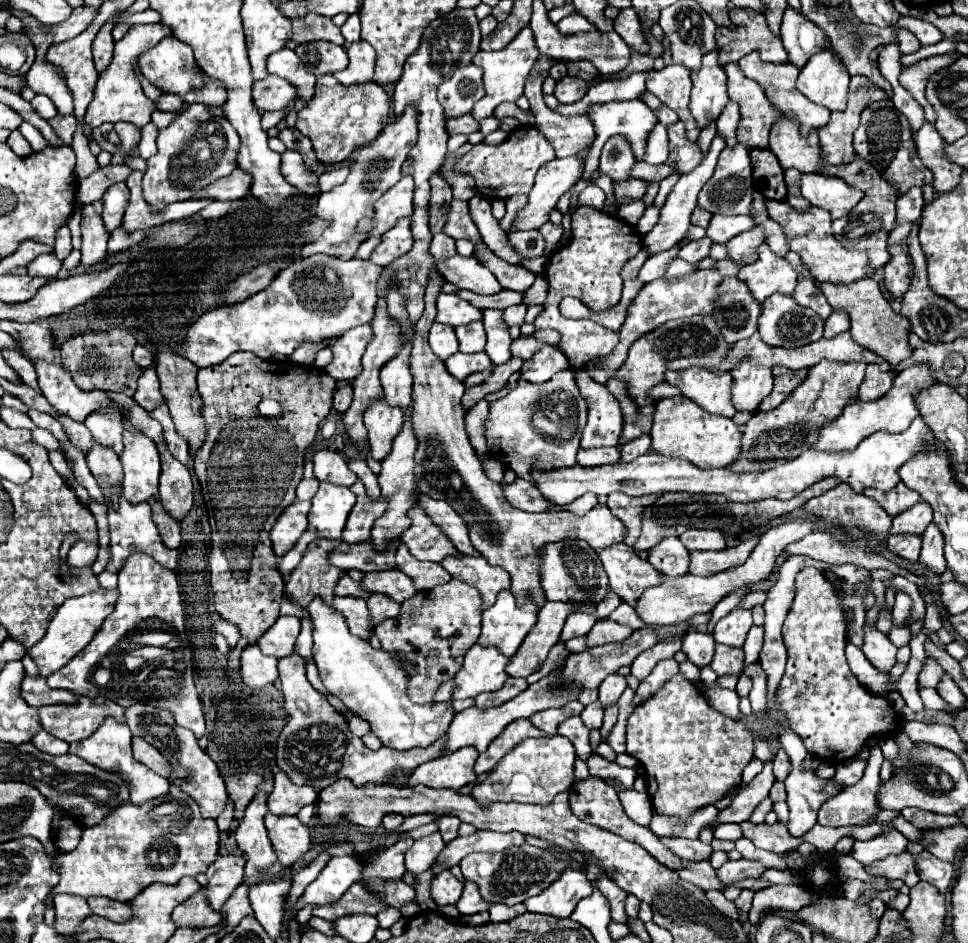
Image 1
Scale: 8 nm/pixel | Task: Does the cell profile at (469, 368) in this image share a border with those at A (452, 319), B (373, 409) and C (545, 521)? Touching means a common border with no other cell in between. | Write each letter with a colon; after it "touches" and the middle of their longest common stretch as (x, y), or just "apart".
A: apart
B: apart
C: touches (450, 373)

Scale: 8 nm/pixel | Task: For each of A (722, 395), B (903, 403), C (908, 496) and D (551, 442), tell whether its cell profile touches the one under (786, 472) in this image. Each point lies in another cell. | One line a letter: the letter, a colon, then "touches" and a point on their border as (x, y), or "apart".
A: apart
B: touches (865, 437)
C: touches (880, 489)
D: touches (551, 470)

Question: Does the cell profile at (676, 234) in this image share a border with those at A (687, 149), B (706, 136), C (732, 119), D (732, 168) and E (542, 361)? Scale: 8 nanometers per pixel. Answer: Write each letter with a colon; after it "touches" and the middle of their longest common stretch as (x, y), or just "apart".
A: touches (694, 167)
B: touches (710, 143)
C: touches (723, 137)
D: touches (710, 177)
E: apart

